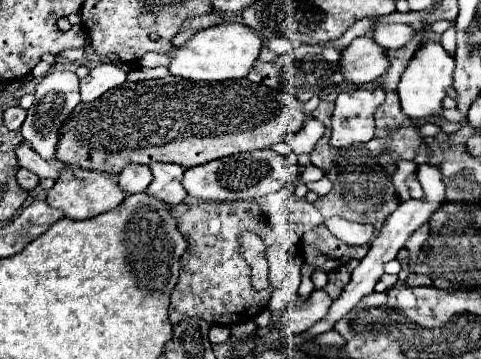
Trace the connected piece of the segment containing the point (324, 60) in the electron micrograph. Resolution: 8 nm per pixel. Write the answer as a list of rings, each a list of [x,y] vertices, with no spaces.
[[[300,46],[296,50],[290,50],[284,56],[278,56],[270,64],[258,62],[250,70],[248,80],[266,84],[276,90],[286,90],[286,92],[294,94],[298,100],[306,102],[312,96],[318,96],[324,88],[334,88],[334,86],[344,84],[346,76],[342,70],[342,52],[332,50],[332,48],[322,48],[322,46]]]

